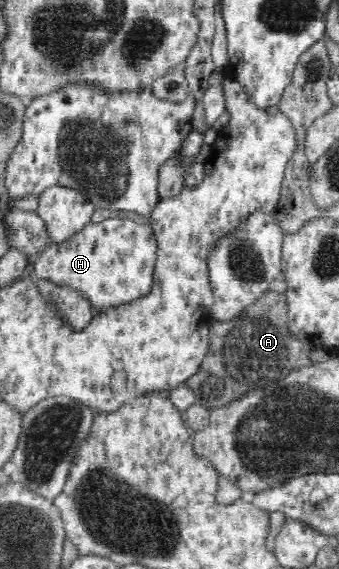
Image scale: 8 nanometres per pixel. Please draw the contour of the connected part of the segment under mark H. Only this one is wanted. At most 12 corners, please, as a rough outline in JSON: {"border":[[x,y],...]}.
{"border":[[108,218],[48,244],[28,276],[94,315],[150,295],[146,221]]}

